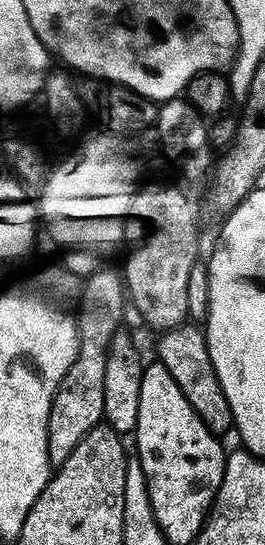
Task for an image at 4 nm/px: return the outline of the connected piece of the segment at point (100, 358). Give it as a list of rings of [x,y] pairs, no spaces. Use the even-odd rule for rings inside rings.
[[[109,265],[93,272],[84,280],[81,297],[75,308],[77,321],[77,356],[67,369],[63,381],[59,381],[55,397],[51,401],[51,413],[47,421],[47,457],[50,468],[56,469],[71,457],[75,445],[91,433],[104,420],[103,373],[106,372],[108,345],[111,337],[123,327],[121,318],[127,308],[125,281],[120,270],[112,271]]]

